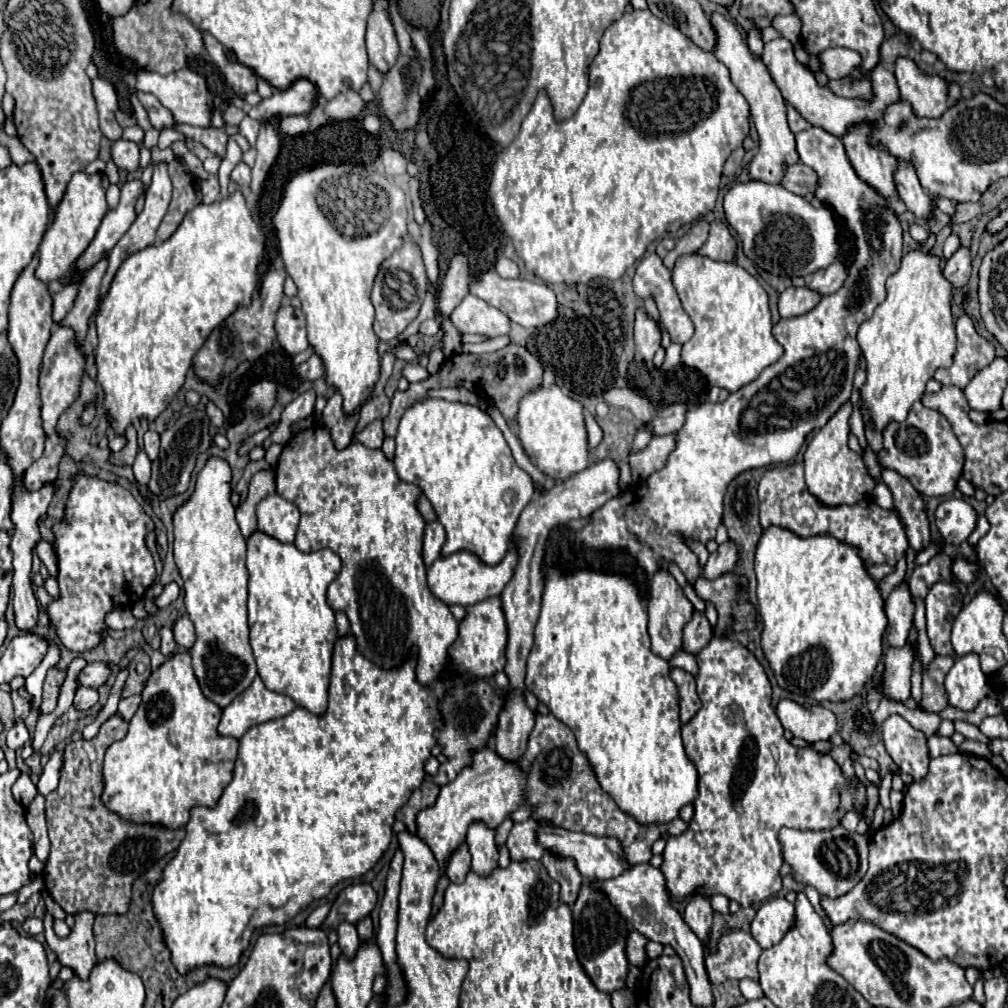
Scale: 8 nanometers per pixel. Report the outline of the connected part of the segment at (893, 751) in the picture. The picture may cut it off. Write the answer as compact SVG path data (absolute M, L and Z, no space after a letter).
M890 715L882 725L880 733L892 761L902 773L912 775L914 783L928 775L928 743L926 735L914 729L904 717Z

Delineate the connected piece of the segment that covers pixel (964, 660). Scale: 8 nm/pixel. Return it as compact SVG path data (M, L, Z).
M968 653L962 657L956 657L954 667L946 675L946 693L948 703L970 711L978 705L982 697L990 693L990 681L980 669L980 657L978 653Z

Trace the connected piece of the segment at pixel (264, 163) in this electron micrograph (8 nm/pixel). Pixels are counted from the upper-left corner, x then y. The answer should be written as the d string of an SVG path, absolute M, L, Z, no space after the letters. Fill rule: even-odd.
M264 123L260 127L258 141L256 141L254 147L258 151L258 157L256 157L256 165L252 167L252 185L250 187L252 187L254 193L260 193L262 183L264 183L264 179L266 179L272 163L278 157L278 149L280 149L278 129L272 123Z

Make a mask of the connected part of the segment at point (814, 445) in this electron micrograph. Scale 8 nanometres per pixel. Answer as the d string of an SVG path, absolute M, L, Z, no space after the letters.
M848 399L834 415L832 419L814 435L814 441L810 441L806 453L804 453L804 465L806 465L806 485L810 493L816 493L824 505L852 505L864 497L870 497L874 491L876 481L868 475L866 465L862 457L858 457L848 447L848 437L852 433L850 429L850 417L852 417L852 401Z

